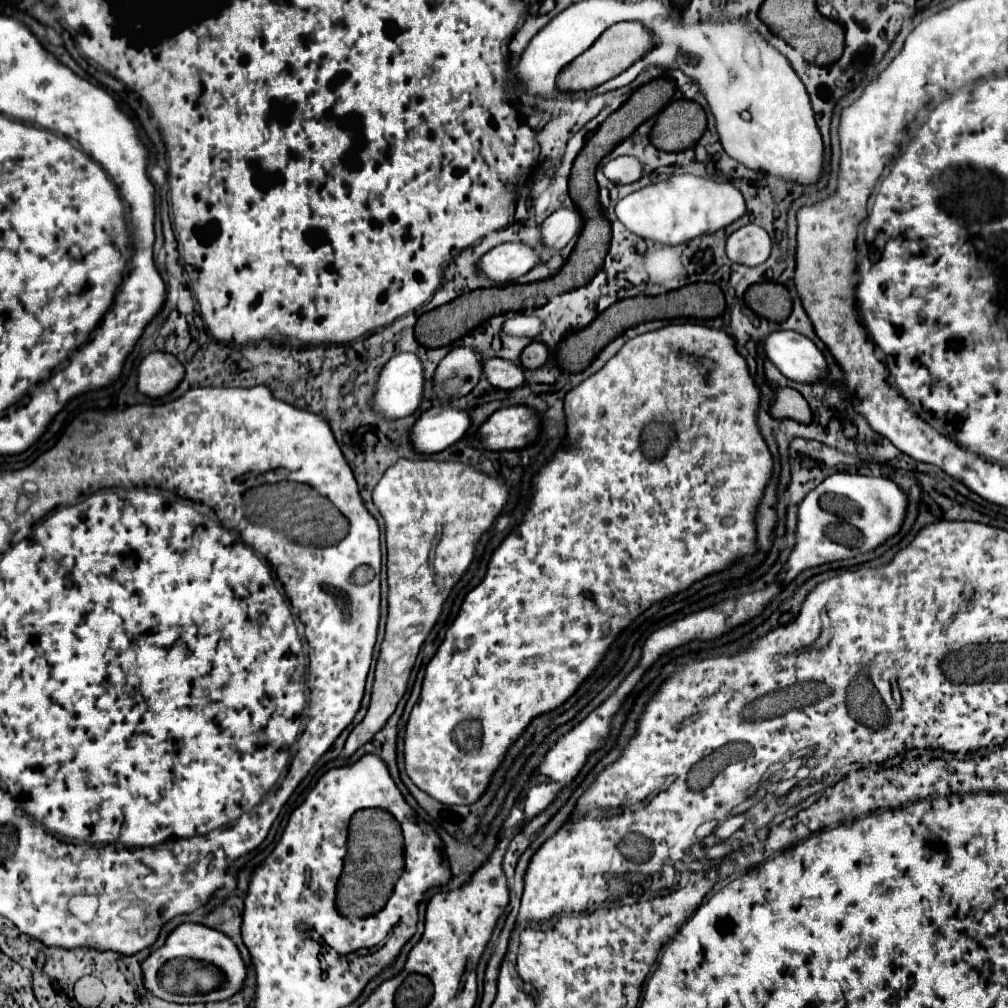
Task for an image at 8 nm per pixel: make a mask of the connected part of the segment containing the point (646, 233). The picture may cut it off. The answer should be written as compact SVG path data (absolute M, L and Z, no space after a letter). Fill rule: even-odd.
M681 174L621 198L615 206L615 214L629 232L645 240L675 246L729 226L745 214L745 200L729 182L715 182L693 174Z

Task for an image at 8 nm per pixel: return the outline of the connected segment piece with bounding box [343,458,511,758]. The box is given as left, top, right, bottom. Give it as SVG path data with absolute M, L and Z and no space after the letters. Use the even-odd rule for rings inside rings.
M399 458L395 468L385 470L375 486L373 502L385 520L387 538L389 616L375 668L375 692L371 696L369 712L349 734L343 758L349 758L357 748L371 742L395 712L397 702L407 690L415 658L441 616L443 602L471 566L475 546L507 504L509 490L505 480L483 474L463 462L407 458Z

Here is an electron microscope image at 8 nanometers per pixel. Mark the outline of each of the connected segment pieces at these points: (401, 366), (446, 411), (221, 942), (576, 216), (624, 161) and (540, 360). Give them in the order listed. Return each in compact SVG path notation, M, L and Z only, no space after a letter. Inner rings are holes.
M397 354L393 356L387 366L381 370L377 380L377 392L373 398L373 408L385 418L405 418L411 416L423 402L423 384L425 384L425 370L417 354Z
M435 406L421 414L411 430L411 444L421 454L437 454L459 442L471 426L469 414L451 406Z
M179 924L167 942L149 954L141 968L147 990L161 1000L179 1004L227 1000L243 988L247 976L247 966L235 942L223 932L203 924ZM195 964L201 964L201 968L195 968Z
M561 206L555 210L541 226L541 238L551 248L563 248L567 242L579 234L583 226L583 216L575 206Z
M619 156L613 158L605 164L605 176L615 182L615 184L629 184L629 182L637 182L643 174L641 170L641 162L637 162L637 158L633 156Z
M533 340L521 354L521 366L527 368L527 370L535 370L539 366L543 366L549 358L549 350L543 342L539 340Z

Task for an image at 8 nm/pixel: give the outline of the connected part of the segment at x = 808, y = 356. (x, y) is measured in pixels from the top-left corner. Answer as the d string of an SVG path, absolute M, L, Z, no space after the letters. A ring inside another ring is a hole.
M793 330L771 332L763 342L763 350L789 380L815 382L825 372L821 350L809 338Z

